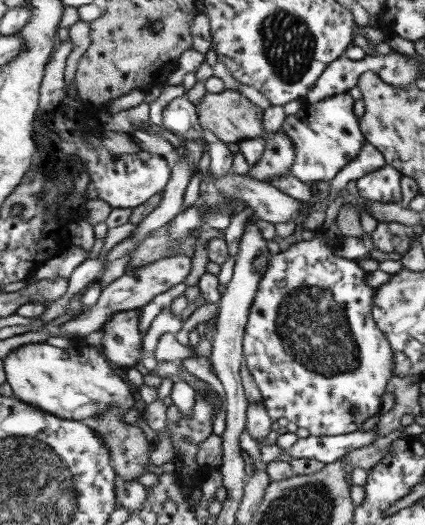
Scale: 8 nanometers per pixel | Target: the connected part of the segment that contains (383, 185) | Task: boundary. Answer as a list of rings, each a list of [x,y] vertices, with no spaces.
[[[386,163],[381,169],[356,180],[357,191],[366,200],[400,203],[401,177],[404,175],[399,170]]]

